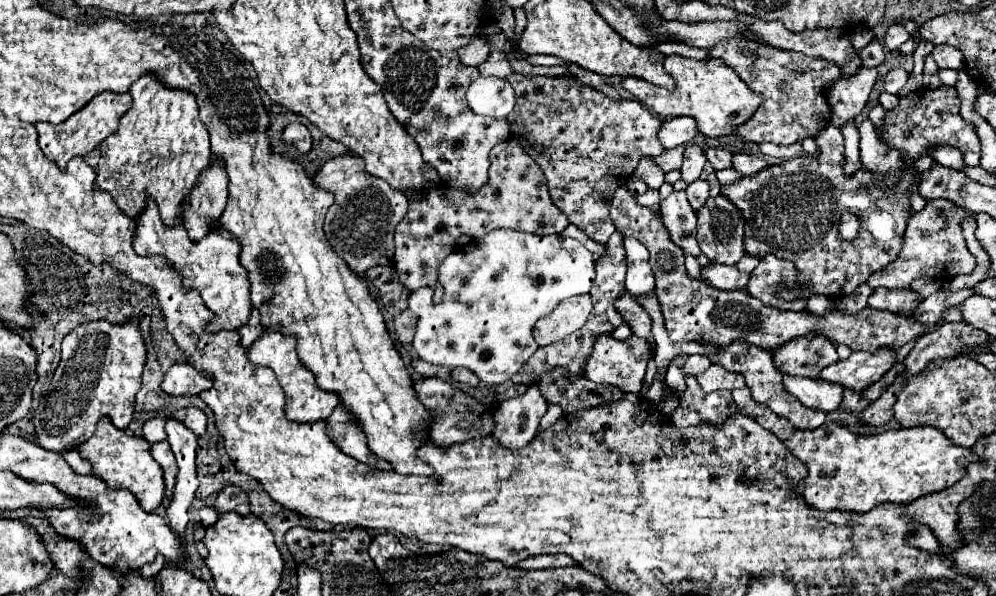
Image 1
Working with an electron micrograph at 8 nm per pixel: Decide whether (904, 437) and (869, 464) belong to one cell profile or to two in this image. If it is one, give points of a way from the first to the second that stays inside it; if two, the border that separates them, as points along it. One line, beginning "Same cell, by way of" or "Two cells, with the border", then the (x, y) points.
Same cell, by way of (886, 449)

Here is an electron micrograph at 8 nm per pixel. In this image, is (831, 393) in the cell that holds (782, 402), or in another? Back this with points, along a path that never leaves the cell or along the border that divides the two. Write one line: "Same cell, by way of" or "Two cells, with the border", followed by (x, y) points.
Two cells, with the border (784, 375), (782, 383), (790, 395), (795, 396), (803, 406), (813, 408), (814, 411), (826, 413)

